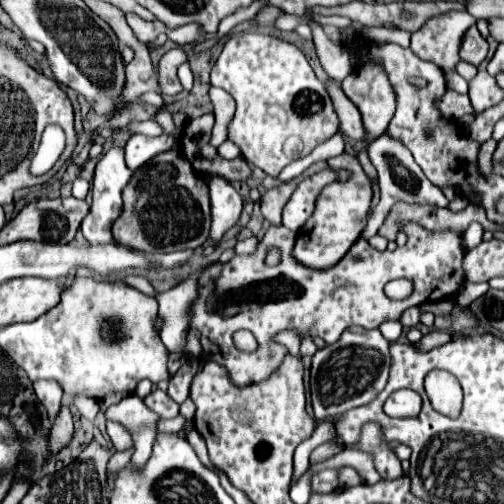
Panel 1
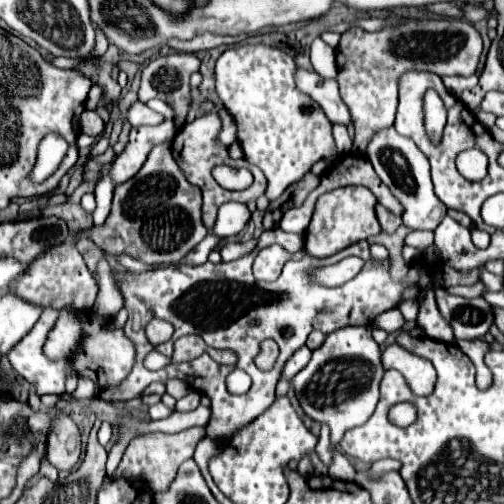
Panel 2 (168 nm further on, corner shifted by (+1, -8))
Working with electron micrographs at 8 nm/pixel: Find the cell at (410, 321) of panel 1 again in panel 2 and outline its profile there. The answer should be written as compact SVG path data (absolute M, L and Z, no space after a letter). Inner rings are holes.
M398 308L386 310L386 312L382 312L382 314L374 320L374 324L376 324L378 328L386 330L386 332L398 332L398 330L402 330L404 322L406 322L406 320L404 320L404 316L402 316L402 312L400 312Z

